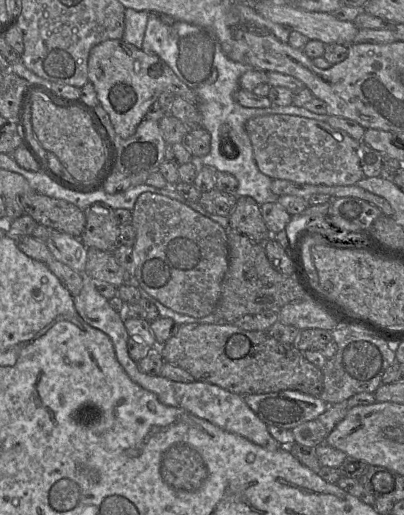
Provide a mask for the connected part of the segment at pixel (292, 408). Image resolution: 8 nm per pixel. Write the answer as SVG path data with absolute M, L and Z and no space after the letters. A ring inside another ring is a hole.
M282 390L243 396L250 409L267 427L292 430L296 426L316 420L328 407L319 396L298 390Z

